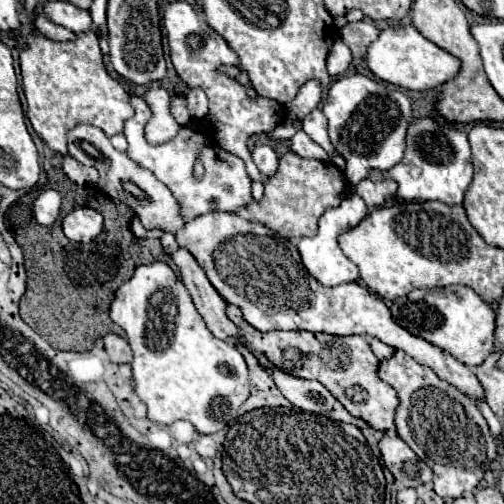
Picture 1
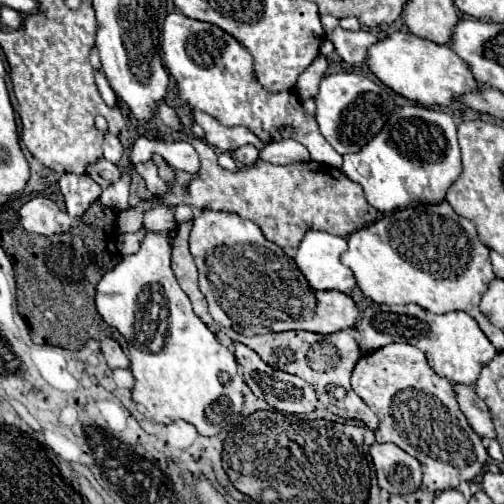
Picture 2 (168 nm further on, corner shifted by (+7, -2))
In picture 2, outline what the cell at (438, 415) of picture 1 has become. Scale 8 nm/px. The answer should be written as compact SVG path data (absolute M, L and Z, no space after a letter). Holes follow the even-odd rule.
M388 344L384 348L378 348L378 350L362 356L356 362L350 384L352 384L352 390L378 416L380 424L378 424L378 430L374 432L376 442L380 442L380 444L392 442L392 444L400 446L404 452L408 452L410 456L416 456L422 464L424 486L428 486L428 490L442 492L442 490L458 488L460 468L454 464L474 464L474 460L476 460L474 444L470 440L468 424L460 422L462 412L458 408L456 392L452 390L452 384L448 380L436 376L436 372L432 372L432 368L428 368L428 360L426 360L424 352L420 352L416 346L410 346L410 344Z

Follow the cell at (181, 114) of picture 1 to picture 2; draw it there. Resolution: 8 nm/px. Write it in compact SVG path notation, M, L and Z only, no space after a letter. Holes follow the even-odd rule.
M190 136L190 144L198 152L202 166L198 176L188 184L186 194L176 194L176 190L172 190L166 198L158 200L148 191L143 178L133 168L129 207L126 212L118 214L118 232L128 234L138 231L142 227L142 212L158 202L170 206L178 206L180 202L184 202L202 210L208 208L238 214L256 222L264 238L278 244L280 248L298 248L300 240L310 230L324 230L346 238L352 232L364 228L366 224L376 222L378 218L378 210L364 200L360 184L348 180L338 168L316 162L294 162L288 166L276 166L258 158L252 166L230 172L218 166L214 148L208 146L204 140Z

